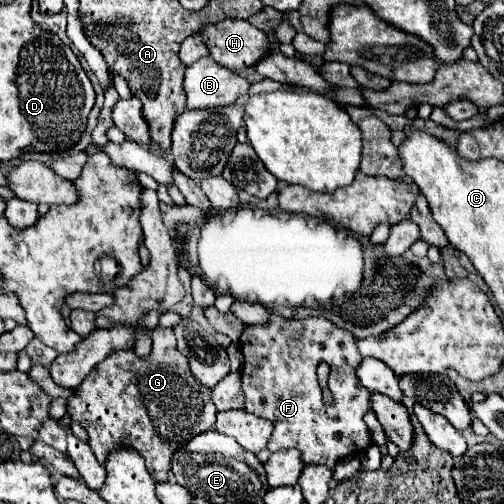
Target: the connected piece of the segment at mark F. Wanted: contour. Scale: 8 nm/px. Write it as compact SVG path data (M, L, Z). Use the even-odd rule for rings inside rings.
M274 314L274 320L266 324L244 328L240 350L244 354L242 390L246 394L246 410L274 424L268 442L270 452L296 448L304 464L314 462L334 468L340 458L362 452L372 444L370 430L366 430L364 422L370 392L354 376L362 356L356 348L356 338L348 330L332 326L326 318L296 320ZM320 362L330 366L328 390L334 396L332 406L324 404L316 378Z

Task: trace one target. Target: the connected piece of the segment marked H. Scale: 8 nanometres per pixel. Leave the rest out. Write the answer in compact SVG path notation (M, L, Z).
M222 20L204 26L202 38L210 56L230 70L252 68L270 52L268 34L254 28L248 20Z

